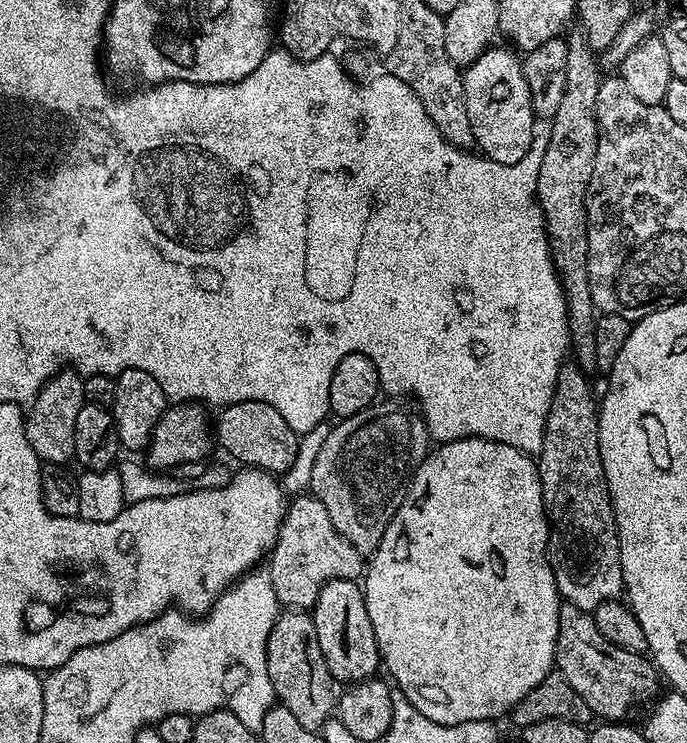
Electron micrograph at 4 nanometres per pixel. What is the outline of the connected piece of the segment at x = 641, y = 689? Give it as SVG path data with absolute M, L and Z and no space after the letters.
M567 602L561 603L558 614L554 668L562 679L574 686L582 702L590 706L593 717L604 722L623 721L631 708L638 707L643 700L651 701L661 691L658 673L647 655L622 650L622 646L606 642L606 638L598 634L598 626L591 615Z

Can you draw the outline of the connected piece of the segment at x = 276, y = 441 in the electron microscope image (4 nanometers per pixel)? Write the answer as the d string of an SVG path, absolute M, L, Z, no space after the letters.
M244 400L227 405L218 422L214 424L214 438L231 455L233 461L241 465L255 467L273 474L283 474L296 460L299 433L291 430L282 414L266 402Z

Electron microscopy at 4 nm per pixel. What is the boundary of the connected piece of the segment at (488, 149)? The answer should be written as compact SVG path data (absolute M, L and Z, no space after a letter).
M488 47L473 64L467 65L463 69L466 114L470 118L470 130L472 131L475 147L494 162L516 164L534 147L532 127L538 123L538 120L532 111L530 86L526 86L521 57L511 47L508 47L509 49L496 47Z

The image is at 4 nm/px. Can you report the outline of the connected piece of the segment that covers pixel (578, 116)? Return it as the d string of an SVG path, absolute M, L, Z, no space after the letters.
M569 31L566 36L566 90L562 94L558 110L550 118L552 129L548 132L548 141L543 141L542 144L544 153L538 166L536 201L544 212L552 264L564 287L568 307L568 333L572 336L571 347L574 349L574 356L576 352L580 359L579 367L588 370L594 364L594 330L598 313L592 304L588 281L588 211L584 199L588 196L592 163L598 150L596 99L602 68L598 63L597 53L588 44L583 31L575 31Z

